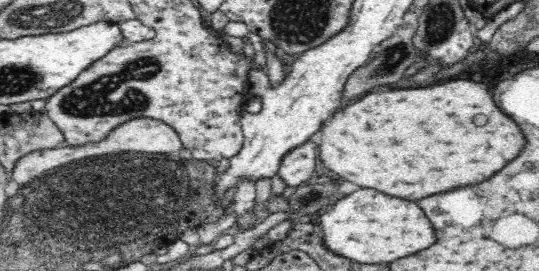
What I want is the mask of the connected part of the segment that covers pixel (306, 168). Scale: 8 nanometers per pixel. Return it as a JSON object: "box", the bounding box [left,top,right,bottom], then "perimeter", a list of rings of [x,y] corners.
{"box":[278,139,318,186],"perimeter":[[[308,139],[304,144],[288,152],[288,156],[282,160],[278,175],[287,186],[304,185],[315,172],[318,147]]]}

